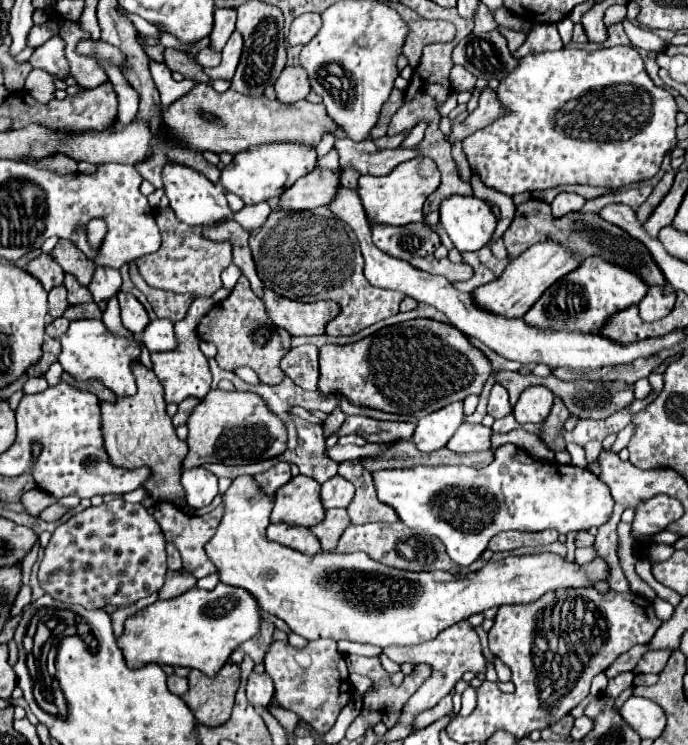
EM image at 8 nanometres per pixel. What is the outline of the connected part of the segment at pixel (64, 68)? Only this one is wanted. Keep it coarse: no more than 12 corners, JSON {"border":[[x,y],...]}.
{"border":[[54,35],[32,53],[34,69],[66,79],[70,75],[62,37]]}

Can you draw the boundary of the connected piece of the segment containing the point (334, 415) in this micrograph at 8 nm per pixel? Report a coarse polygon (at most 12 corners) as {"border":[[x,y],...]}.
{"border":[[336,408],[324,422],[324,437],[335,434],[346,416]]}

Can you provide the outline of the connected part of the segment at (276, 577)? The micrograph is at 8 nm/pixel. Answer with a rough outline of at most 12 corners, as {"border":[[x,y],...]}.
{"border":[[250,475],[206,543],[222,583],[308,641],[420,645],[490,607],[604,581],[510,555],[468,575],[266,539]]}

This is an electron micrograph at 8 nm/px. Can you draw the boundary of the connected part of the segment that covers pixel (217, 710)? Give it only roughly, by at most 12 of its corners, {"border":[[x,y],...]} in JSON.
{"border":[[228,661],[214,677],[190,671],[182,695],[196,721],[228,721],[240,667]]}

